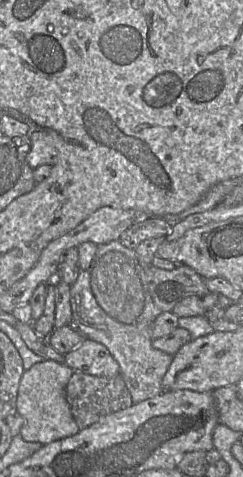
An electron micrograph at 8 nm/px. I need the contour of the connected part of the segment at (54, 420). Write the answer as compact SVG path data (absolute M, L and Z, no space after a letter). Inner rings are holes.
M43 360L24 371L16 399L16 411L23 418L19 435L24 441L46 445L80 431L66 400L66 386L73 373L72 368L54 360Z

